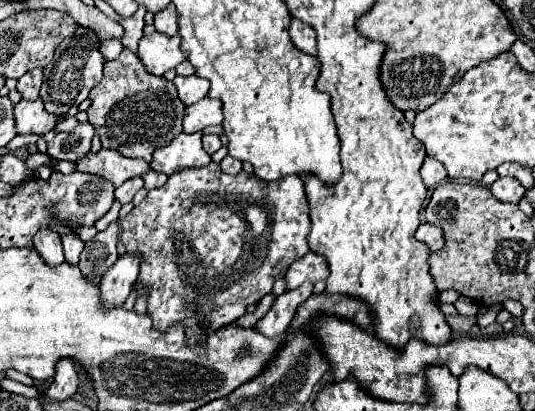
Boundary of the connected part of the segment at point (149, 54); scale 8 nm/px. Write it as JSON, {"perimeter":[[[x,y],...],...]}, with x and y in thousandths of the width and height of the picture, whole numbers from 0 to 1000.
{"perimeter":[[[288,78],[284,88],[262,92],[258,141],[280,180],[303,185],[310,170],[329,165],[340,146],[348,146],[348,127],[336,122],[336,102],[336,88],[310,88]]]}

